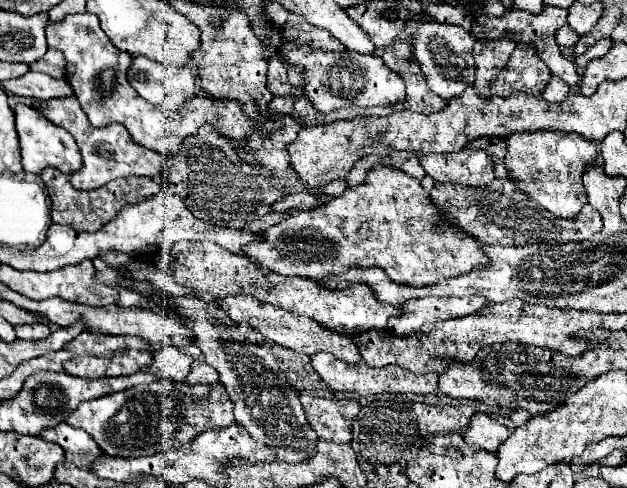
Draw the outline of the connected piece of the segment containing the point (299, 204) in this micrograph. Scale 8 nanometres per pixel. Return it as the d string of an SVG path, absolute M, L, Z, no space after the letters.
M300 192L300 194L286 194L282 200L274 202L270 208L272 208L274 212L286 212L286 210L290 210L290 208L306 210L306 208L314 208L314 206L318 206L318 204L320 204L318 198L314 198L314 196L308 194L308 192Z

